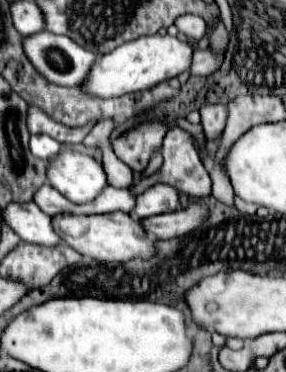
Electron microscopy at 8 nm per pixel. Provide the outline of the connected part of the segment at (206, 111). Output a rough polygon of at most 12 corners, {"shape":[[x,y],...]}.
{"shape":[[203,105],[201,125],[209,141],[219,139],[227,121],[225,105]]}

